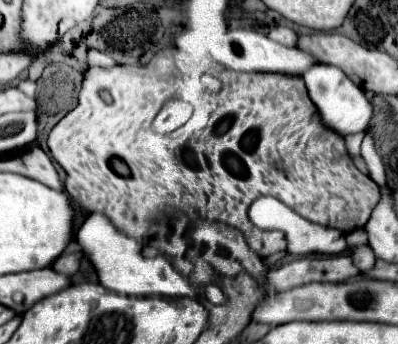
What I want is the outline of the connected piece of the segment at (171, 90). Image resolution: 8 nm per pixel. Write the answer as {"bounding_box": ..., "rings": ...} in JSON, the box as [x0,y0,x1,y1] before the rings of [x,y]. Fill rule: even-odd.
{"bounding_box":[47,47,381,258],"rings":[[[167,47],[157,53],[149,65],[141,67],[91,67],[85,73],[79,105],[53,127],[47,145],[53,159],[67,171],[65,191],[69,191],[69,197],[81,211],[105,213],[117,229],[123,233],[127,233],[127,229],[131,233],[133,229],[135,237],[139,237],[139,225],[141,231],[145,231],[143,237],[161,237],[173,231],[173,219],[179,219],[183,227],[195,219],[219,221],[239,229],[249,248],[261,258],[281,253],[287,247],[281,231],[263,231],[249,221],[249,207],[261,195],[273,195],[297,215],[325,227],[335,227],[343,233],[365,227],[373,207],[381,199],[377,183],[353,165],[343,137],[323,125],[301,77],[279,73],[237,73],[215,63],[209,55],[199,55],[193,63],[187,63],[181,55],[173,55],[173,47],[171,55]],[[101,89],[111,93],[113,103],[105,103],[99,97]],[[169,99],[191,103],[195,113],[181,129],[159,135],[151,129],[151,123]],[[117,161],[123,161],[129,167],[127,175],[115,171],[113,165]]]}

